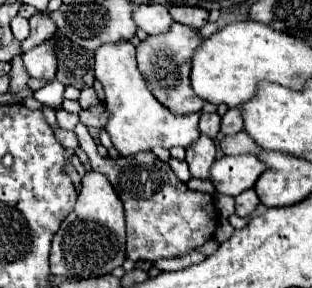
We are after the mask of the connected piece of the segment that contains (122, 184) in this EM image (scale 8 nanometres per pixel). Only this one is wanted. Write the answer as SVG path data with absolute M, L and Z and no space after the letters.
M85 124L75 126L81 148L87 152L91 168L105 174L125 204L127 218L127 258L137 260L161 260L175 258L199 248L203 242L211 240L219 222L215 210L215 198L205 192L189 190L181 182L167 162L161 162L153 152L139 152L135 156L109 158L97 152L95 140L87 132Z

